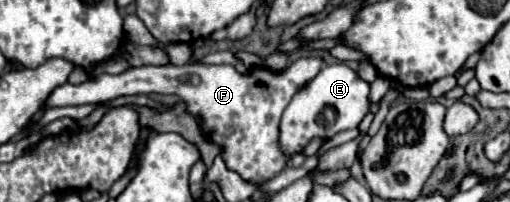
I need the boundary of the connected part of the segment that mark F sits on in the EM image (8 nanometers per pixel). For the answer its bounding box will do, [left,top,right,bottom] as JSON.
[43,58,321,180]

